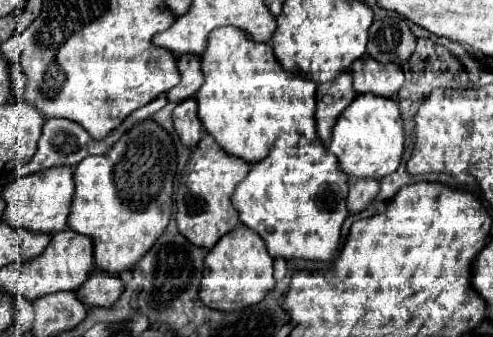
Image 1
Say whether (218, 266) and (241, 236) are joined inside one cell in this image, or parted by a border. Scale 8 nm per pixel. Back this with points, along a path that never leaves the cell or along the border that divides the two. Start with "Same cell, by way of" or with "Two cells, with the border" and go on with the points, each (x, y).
Same cell, by way of (216, 263), (226, 244)

